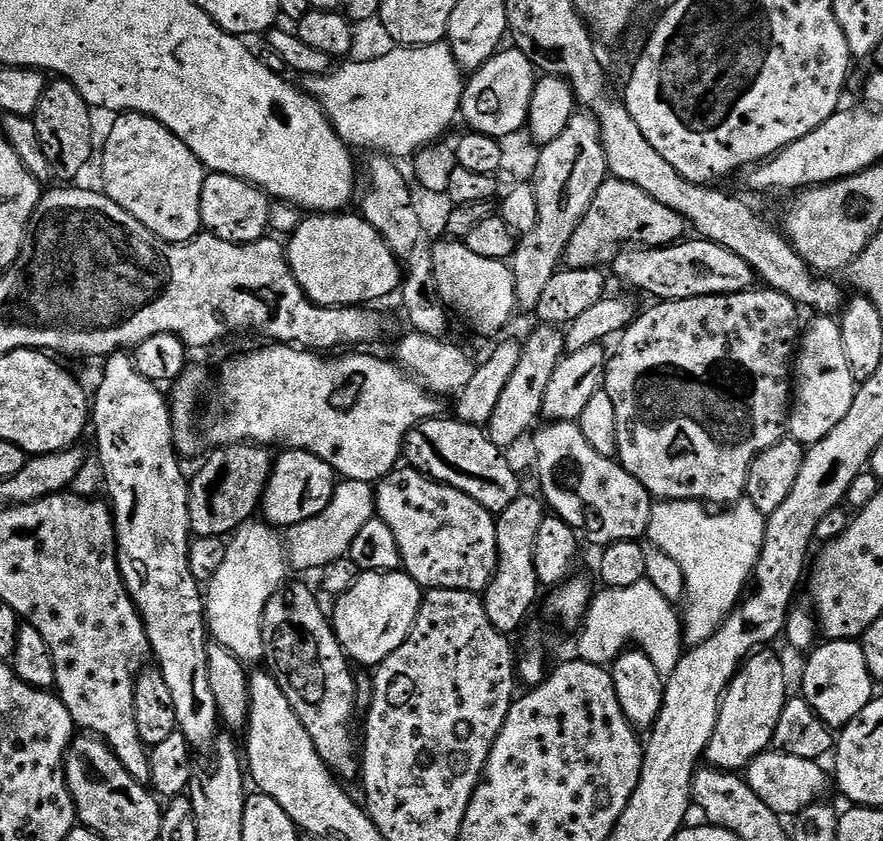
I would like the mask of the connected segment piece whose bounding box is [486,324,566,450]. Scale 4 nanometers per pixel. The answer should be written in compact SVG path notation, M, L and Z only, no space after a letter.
M540 324L523 341L520 350L520 361L510 374L510 382L506 382L506 390L502 390L502 398L498 398L498 406L494 406L494 414L486 425L488 437L501 450L506 449L518 438L529 435L533 431L532 423L541 419L542 398L546 396L546 385L560 361L566 355L566 336L559 327L551 324Z

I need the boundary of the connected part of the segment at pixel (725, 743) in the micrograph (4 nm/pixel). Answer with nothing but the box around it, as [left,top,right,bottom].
[706,651,790,773]

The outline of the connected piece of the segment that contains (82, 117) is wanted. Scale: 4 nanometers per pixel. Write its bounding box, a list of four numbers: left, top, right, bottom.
[35,78,93,182]

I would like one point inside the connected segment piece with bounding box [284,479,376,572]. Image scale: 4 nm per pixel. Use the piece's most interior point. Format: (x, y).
(311, 545)

